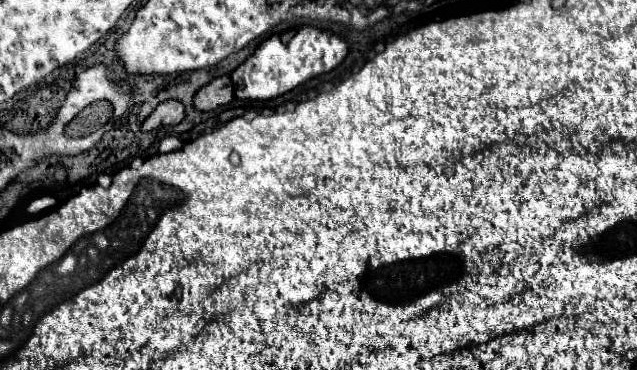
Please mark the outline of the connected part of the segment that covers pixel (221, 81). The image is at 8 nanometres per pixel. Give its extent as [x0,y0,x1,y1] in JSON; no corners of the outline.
[194,75,234,111]

